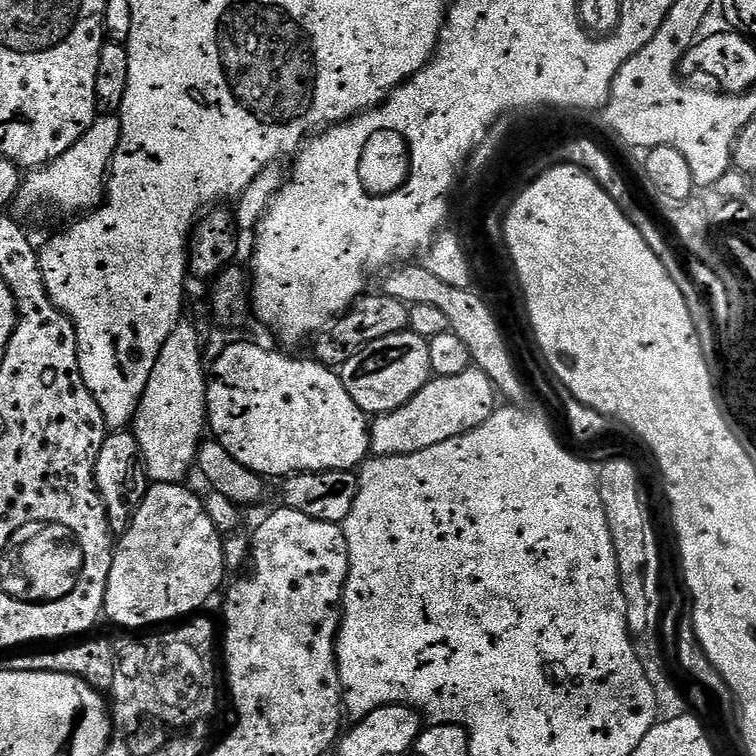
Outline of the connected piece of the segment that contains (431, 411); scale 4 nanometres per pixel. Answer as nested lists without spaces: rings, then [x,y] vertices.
[[[478,367],[467,368],[462,374],[436,376],[406,406],[393,412],[377,415],[370,424],[372,456],[397,456],[414,454],[438,442],[458,438],[486,422],[490,414],[498,407],[498,389],[491,378]]]

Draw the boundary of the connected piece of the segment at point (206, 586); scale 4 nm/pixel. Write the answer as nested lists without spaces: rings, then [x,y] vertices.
[[[153,483],[135,505],[128,529],[119,537],[112,554],[110,578],[104,595],[103,615],[120,628],[144,628],[147,624],[164,626],[191,617],[212,595],[226,577],[224,540],[210,520],[204,501],[183,483]]]

